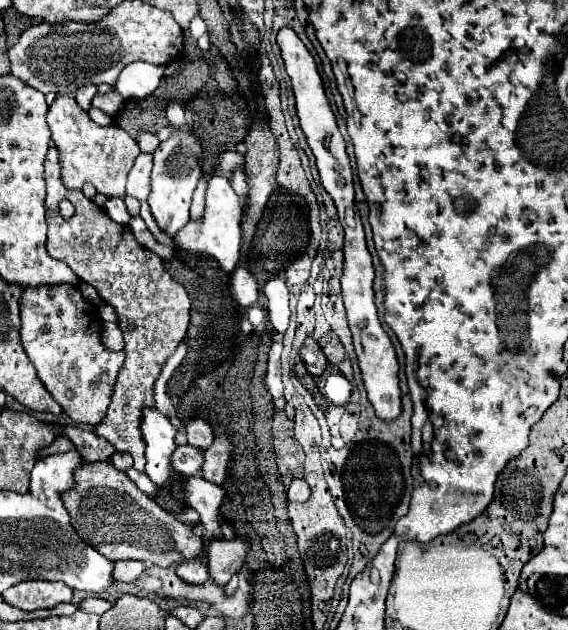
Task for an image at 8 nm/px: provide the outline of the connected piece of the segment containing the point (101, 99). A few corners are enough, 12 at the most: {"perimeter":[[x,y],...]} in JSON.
{"perimeter":[[117,91],[97,93],[91,107],[117,115],[123,109],[123,97]]}

